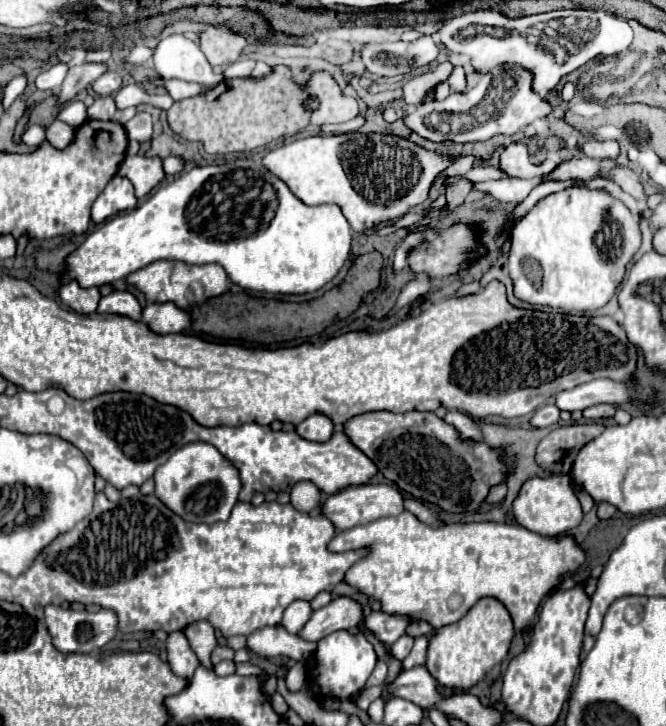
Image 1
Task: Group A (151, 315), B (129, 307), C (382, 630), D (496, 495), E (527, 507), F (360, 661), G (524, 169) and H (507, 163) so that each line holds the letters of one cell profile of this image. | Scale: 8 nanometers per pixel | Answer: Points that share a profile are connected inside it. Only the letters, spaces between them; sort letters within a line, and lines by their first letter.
A
B
C
D
E
F
G H

